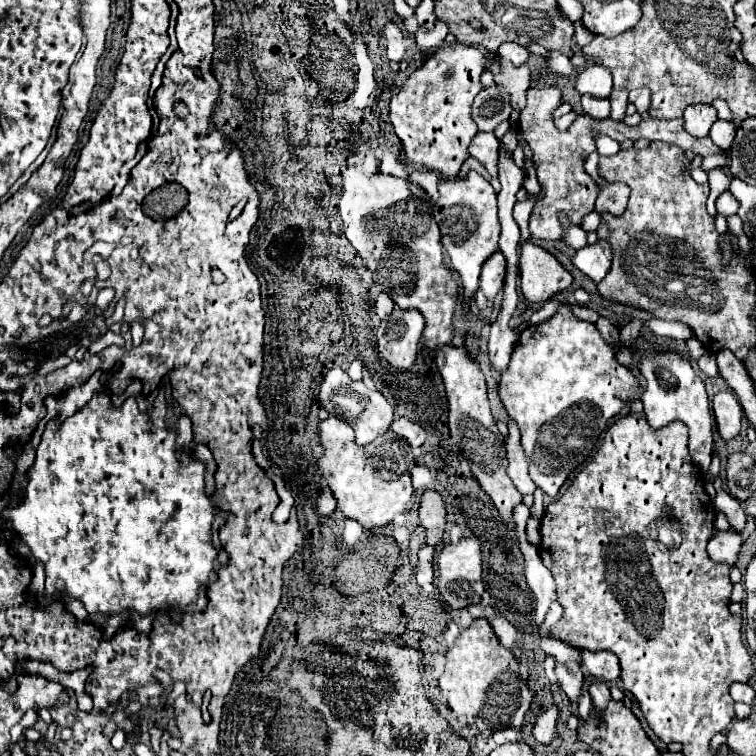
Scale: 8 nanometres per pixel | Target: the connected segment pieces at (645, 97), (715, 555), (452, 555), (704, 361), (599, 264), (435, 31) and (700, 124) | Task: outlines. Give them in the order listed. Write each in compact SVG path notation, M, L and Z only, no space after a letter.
M635 88L635 90L629 92L629 102L635 104L635 108L637 108L639 114L645 114L647 112L649 100L651 100L651 94L647 92L647 88Z
M715 532L709 540L707 554L713 562L717 564L729 564L733 566L737 562L737 554L741 550L743 538L739 534L729 534L729 532Z
M461 538L457 544L449 544L437 556L437 588L443 601L451 608L469 608L479 604L483 594L483 580L481 580L481 550L475 538Z
M707 352L702 355L698 360L698 366L705 375L709 377L719 377L715 354Z
M599 240L593 246L577 250L571 262L593 282L601 282L607 274L607 268L611 268L611 246L605 244L605 240Z
M437 20L431 30L427 30L427 28L423 28L423 26L417 30L417 34L415 34L415 44L417 44L417 48L419 48L421 52L429 52L429 50L437 48L439 44L443 44L445 36L447 36L447 26L445 26L441 20Z
M691 104L683 112L683 120L685 120L685 130L691 136L703 138L709 134L711 124L717 120L717 112L713 106L707 104Z

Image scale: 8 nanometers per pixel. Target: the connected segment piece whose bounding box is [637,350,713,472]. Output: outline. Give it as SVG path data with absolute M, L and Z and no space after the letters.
M665 350L665 352L657 352L657 354L645 352L639 358L637 368L643 374L643 378L647 380L641 402L643 402L645 416L647 416L647 422L651 424L651 428L659 430L659 428L667 426L667 422L681 420L689 428L691 458L695 460L695 466L701 472L707 472L711 454L713 454L713 418L709 412L709 398L705 392L705 384L693 372L689 360L685 360L681 354L677 354L673 350Z

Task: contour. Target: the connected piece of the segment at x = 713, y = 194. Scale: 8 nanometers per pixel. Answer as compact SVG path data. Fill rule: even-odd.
M720 167L709 170L707 175L710 193L706 202L706 209L714 217L717 214L715 207L716 199L721 193L729 189L731 180Z

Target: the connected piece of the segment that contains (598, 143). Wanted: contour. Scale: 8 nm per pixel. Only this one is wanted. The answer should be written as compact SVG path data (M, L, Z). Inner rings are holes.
M595 134L595 148L601 156L613 156L619 152L619 142L615 142L613 138L607 138L605 134Z

